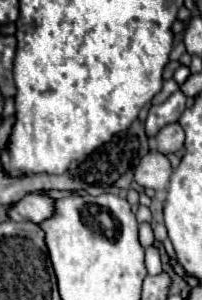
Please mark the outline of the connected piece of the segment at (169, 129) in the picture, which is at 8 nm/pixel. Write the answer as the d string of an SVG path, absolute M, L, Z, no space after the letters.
M168 123L156 133L156 149L164 155L180 151L184 145L184 131L178 123Z

